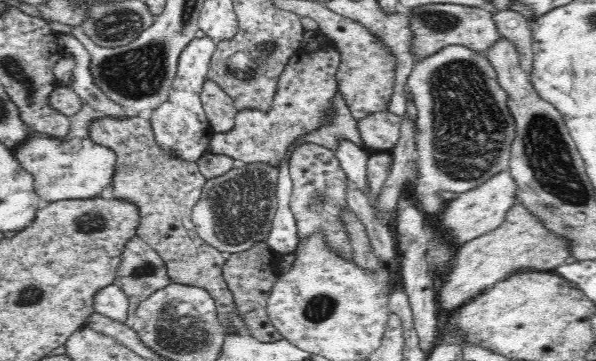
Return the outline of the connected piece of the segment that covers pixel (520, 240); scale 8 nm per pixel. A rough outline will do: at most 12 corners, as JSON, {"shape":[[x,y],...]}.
{"shape":[[517,202],[458,247],[442,318],[519,271],[554,271],[567,239]]}

